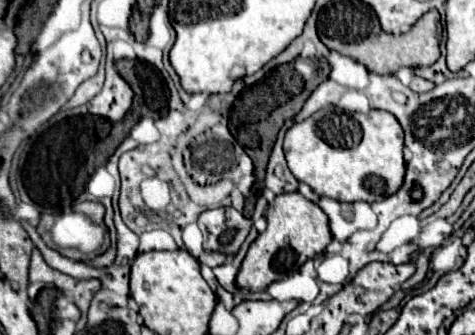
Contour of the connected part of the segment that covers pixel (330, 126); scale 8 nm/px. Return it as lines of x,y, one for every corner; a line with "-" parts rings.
335,108
315,112
303,122
295,122
285,134
287,166
299,182
309,184
319,196
329,196
339,202
377,202
395,194
405,178
403,160
403,128
397,118
385,110
369,110
367,114
345,114

